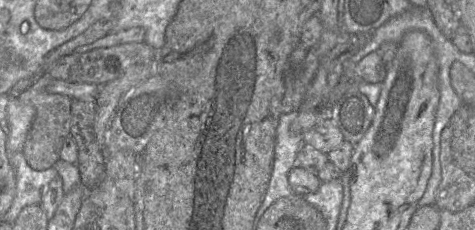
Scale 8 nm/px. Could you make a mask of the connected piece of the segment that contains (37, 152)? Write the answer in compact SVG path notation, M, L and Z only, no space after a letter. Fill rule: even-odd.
M43 71L28 88L17 95L21 102L35 108L35 117L22 151L29 166L37 171L54 166L59 160L65 138L70 136L72 98L64 94L49 93L46 86L50 80L51 76Z

